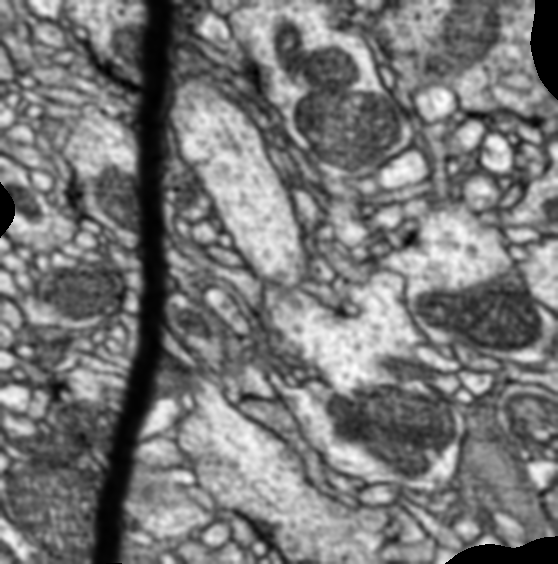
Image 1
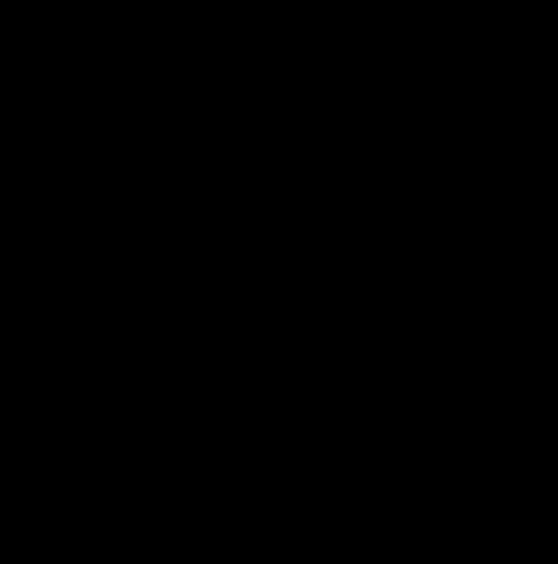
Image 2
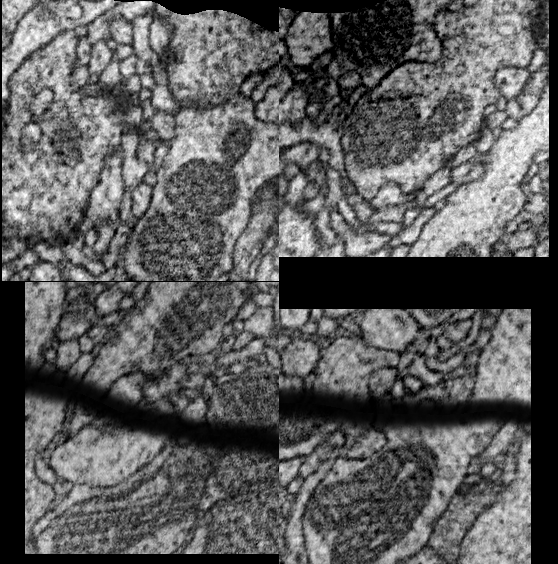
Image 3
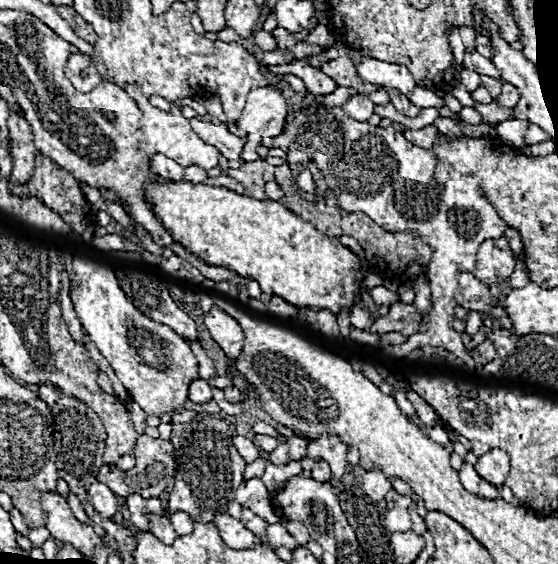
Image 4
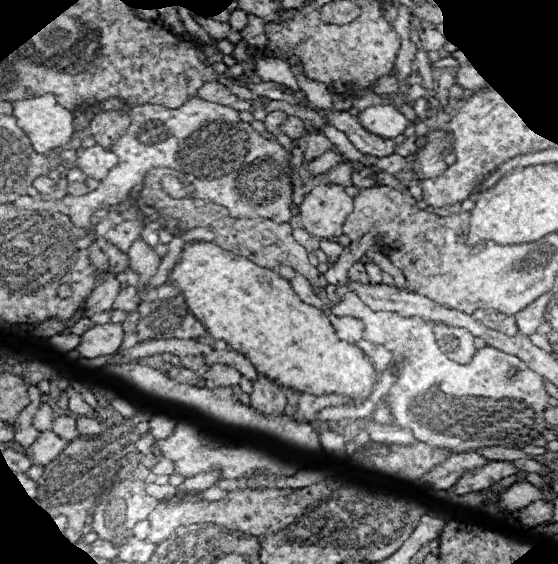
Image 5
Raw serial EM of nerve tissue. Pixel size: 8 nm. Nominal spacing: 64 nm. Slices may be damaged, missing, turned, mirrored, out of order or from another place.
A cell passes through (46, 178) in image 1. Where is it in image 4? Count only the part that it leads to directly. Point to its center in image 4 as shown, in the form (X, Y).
(322, 473)

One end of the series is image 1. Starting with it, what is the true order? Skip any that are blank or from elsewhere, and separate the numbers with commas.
1, 3, 4, 5

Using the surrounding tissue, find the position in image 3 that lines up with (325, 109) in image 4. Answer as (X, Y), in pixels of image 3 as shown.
(141, 239)

